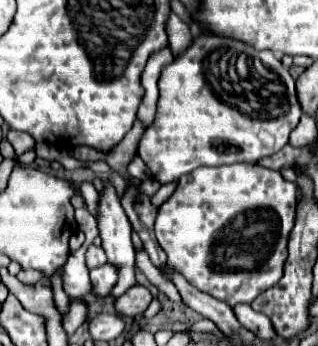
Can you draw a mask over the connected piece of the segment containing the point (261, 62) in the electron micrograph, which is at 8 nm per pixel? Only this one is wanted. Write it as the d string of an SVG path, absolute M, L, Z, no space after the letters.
M208 33L196 35L194 43L178 59L164 67L158 87L160 99L156 119L140 137L138 155L160 185L172 183L180 175L192 173L202 165L256 165L262 157L280 151L300 121L294 79L272 51L256 51L240 41L228 41Z

